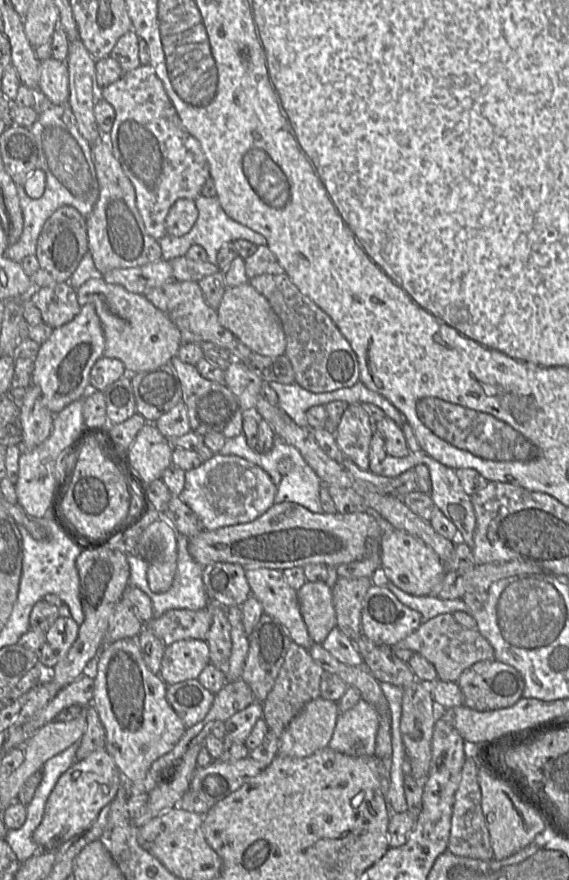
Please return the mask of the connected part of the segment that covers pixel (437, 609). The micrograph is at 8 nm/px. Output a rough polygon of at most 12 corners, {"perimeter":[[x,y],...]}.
{"perimeter":[[388,582],[405,606],[419,612],[422,623],[445,613],[468,612],[462,599],[414,596]]}

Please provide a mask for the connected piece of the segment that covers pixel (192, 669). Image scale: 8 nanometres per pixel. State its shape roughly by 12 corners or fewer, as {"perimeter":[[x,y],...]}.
{"perimeter":[[206,641],[166,646],[159,675],[167,685],[197,679],[209,663]]}

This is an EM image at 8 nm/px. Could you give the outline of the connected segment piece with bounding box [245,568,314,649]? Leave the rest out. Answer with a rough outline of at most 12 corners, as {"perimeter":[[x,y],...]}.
{"perimeter":[[247,569],[264,613],[306,649],[314,644],[283,571]]}

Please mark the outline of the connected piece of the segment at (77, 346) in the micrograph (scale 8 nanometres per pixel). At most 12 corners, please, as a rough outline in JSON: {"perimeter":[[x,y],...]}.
{"perimeter":[[87,303],[53,330],[31,383],[57,414],[90,390],[105,337]]}

